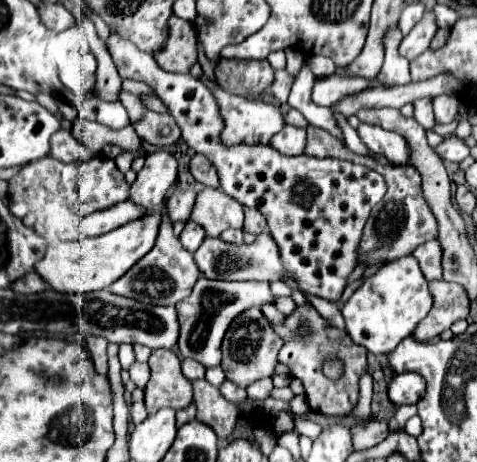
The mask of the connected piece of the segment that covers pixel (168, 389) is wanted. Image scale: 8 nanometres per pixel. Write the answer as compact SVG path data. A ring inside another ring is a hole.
M156 349L150 359L152 377L146 385L146 409L152 415L160 407L174 407L176 411L192 403L192 383L180 371L180 359L174 351Z

